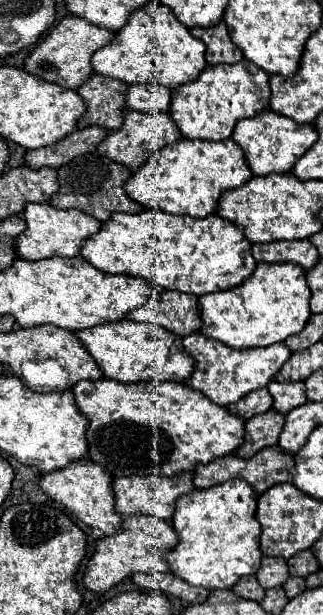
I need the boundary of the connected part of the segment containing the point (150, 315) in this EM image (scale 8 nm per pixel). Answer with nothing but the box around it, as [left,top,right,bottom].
[128,291,200,337]

